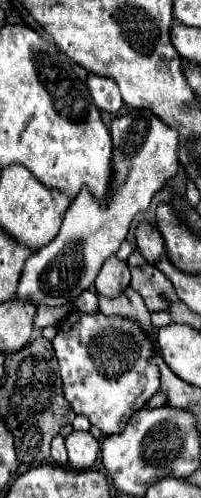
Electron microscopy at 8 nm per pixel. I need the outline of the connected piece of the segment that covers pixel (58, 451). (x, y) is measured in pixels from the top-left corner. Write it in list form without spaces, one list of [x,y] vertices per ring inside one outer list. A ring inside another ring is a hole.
[[[56,435],[52,439],[52,459],[62,467],[68,465],[68,455],[66,455],[66,447],[64,447],[64,437],[62,435]]]

